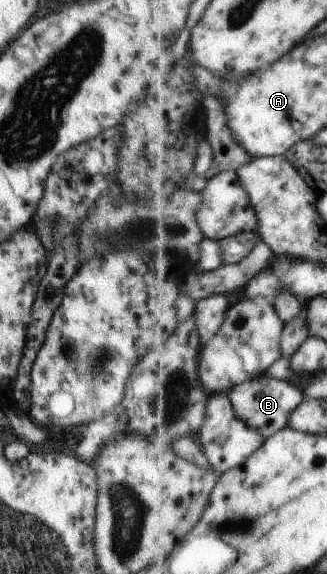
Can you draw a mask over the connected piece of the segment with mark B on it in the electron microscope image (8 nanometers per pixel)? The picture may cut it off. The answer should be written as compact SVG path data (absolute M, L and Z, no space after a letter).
M267 374L235 386L229 394L237 419L256 429L265 439L287 428L291 414L306 398L301 388L287 380L272 379Z

